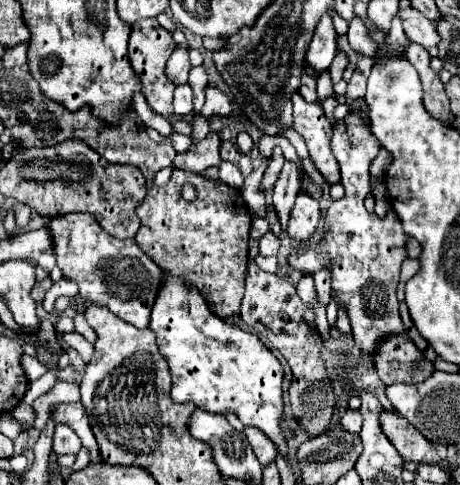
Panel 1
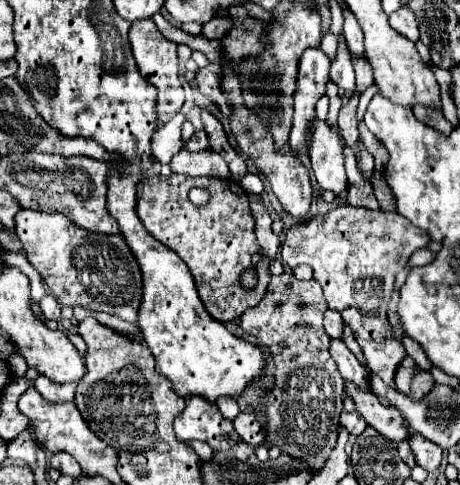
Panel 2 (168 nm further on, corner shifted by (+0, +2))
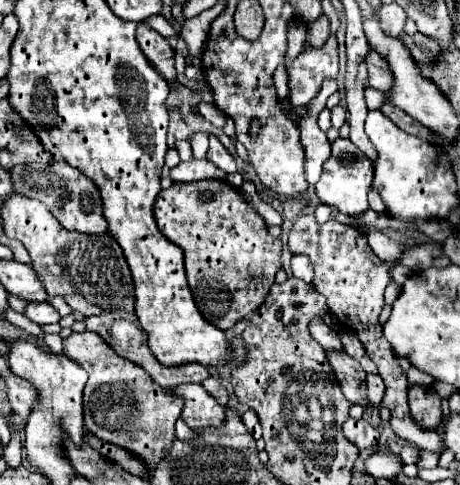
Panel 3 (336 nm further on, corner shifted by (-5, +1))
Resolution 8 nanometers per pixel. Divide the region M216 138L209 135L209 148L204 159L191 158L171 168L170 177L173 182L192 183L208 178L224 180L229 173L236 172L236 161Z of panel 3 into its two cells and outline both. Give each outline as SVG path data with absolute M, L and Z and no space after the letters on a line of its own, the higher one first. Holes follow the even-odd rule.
M209 135L209 148L205 157L209 163L213 163L215 167L229 174L236 172L236 161L234 158L216 136Z
M191 158L190 161L181 162L176 167L171 168L170 177L173 182L192 183L194 181L203 181L208 178L224 180L226 173L213 163L209 163L208 159Z

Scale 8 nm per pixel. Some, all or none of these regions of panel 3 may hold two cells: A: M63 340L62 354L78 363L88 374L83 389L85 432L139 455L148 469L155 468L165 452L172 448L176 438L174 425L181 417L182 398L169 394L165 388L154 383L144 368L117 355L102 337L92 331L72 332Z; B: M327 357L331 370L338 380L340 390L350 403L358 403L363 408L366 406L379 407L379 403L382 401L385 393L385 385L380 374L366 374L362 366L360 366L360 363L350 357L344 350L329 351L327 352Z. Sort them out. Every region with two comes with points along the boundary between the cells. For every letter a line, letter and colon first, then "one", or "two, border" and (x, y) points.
A: one
B: two, border (367, 374), (364, 384), (366, 390), (365, 398), (369, 405)

